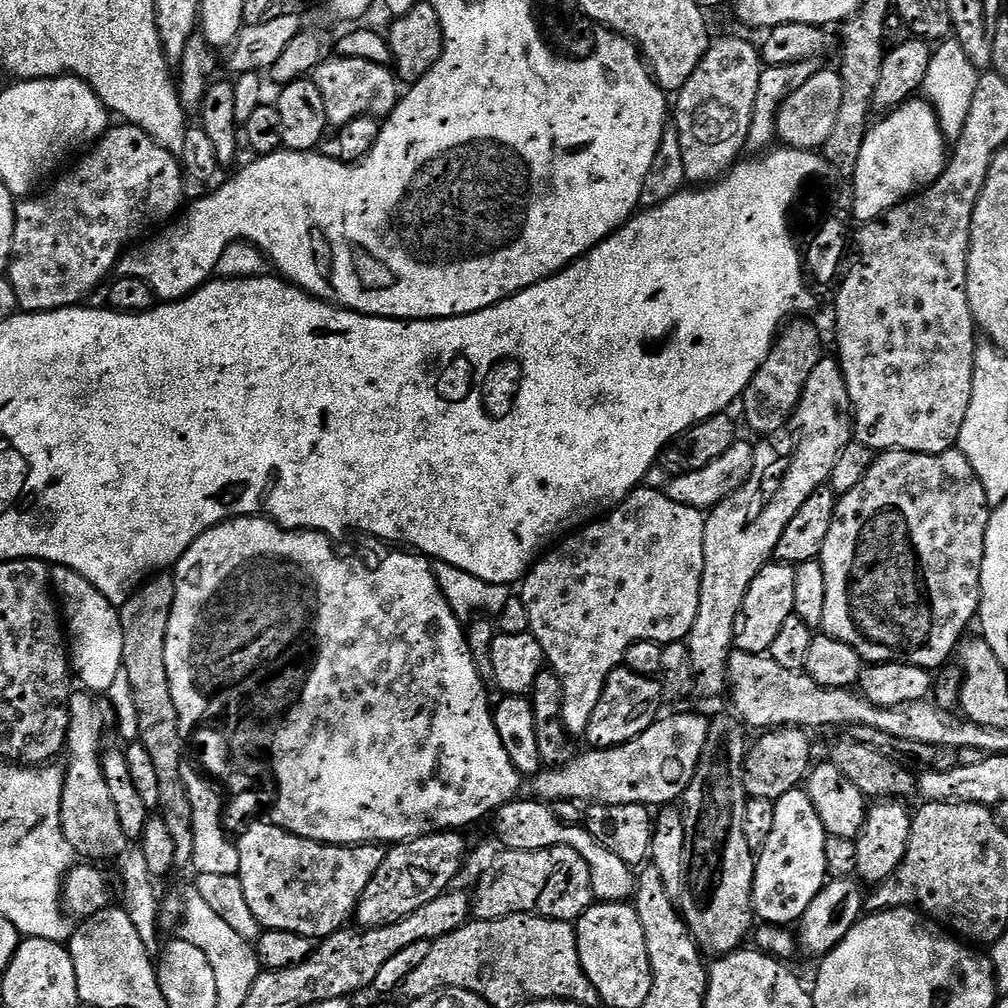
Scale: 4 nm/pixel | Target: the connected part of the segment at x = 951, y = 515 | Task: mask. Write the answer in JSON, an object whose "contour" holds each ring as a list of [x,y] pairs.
{"contour":[[[953,450],[942,454],[922,454],[921,452],[881,452],[873,459],[870,470],[866,470],[866,478],[854,486],[846,495],[839,497],[834,510],[834,522],[830,522],[830,530],[826,533],[826,542],[818,557],[822,570],[826,574],[826,614],[822,625],[827,635],[835,640],[846,642],[860,655],[861,661],[874,664],[913,664],[919,668],[937,670],[948,659],[953,659],[958,645],[965,639],[964,631],[968,623],[977,619],[980,610],[980,579],[982,578],[982,558],[986,550],[986,530],[992,517],[993,509],[986,498],[986,490],[982,482],[978,482],[978,474],[974,474],[974,466],[970,466],[967,458]]]}

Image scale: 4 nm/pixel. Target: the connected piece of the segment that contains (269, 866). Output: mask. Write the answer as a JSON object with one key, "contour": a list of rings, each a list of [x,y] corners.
{"contour":[[[265,822],[252,824],[236,844],[240,855],[240,881],[246,893],[246,903],[254,918],[258,918],[261,929],[290,930],[290,934],[302,934],[319,942],[325,936],[332,936],[345,927],[347,920],[353,919],[356,904],[362,898],[366,886],[370,886],[370,878],[378,874],[378,866],[384,861],[385,845],[354,844],[319,844],[316,840],[307,840],[288,832],[285,828]]]}

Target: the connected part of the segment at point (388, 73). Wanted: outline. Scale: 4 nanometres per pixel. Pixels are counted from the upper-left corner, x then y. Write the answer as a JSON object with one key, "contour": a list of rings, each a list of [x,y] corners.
{"contour":[[[333,55],[331,59],[321,59],[314,73],[318,90],[322,90],[322,102],[326,102],[329,125],[339,126],[363,116],[384,118],[396,109],[398,80],[391,67],[353,56]]]}

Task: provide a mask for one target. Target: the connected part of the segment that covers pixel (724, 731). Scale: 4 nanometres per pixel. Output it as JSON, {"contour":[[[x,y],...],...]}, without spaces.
{"contour":[[[713,715],[704,753],[682,797],[688,865],[678,907],[688,923],[688,932],[708,958],[729,956],[737,951],[754,928],[752,887],[756,856],[750,846],[746,846],[744,829],[744,815],[750,799],[744,788],[744,760],[750,747],[748,735],[749,729],[739,716]]]}

